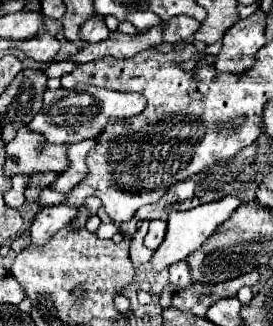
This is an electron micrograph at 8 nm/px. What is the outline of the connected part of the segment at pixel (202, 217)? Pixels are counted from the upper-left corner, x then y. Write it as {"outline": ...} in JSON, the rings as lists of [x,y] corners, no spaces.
{"outline":[[[226,195],[222,201],[212,201],[212,203],[204,203],[204,205],[198,205],[190,211],[172,211],[168,215],[168,229],[166,229],[166,237],[160,245],[158,251],[154,251],[154,255],[150,257],[150,267],[152,271],[162,271],[166,267],[170,267],[172,263],[176,261],[182,261],[186,259],[192,251],[196,251],[214,231],[220,223],[224,223],[234,211],[236,207],[240,205],[240,199],[232,197],[232,195]]]}

